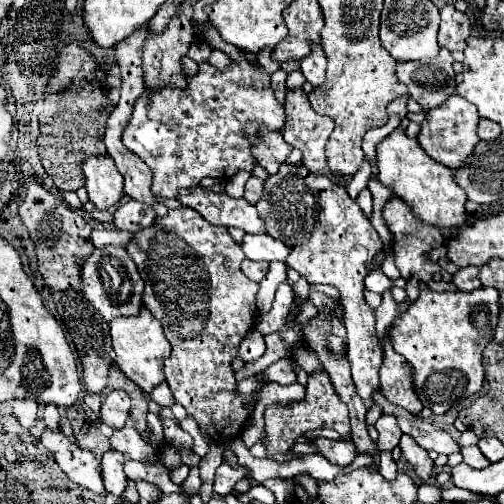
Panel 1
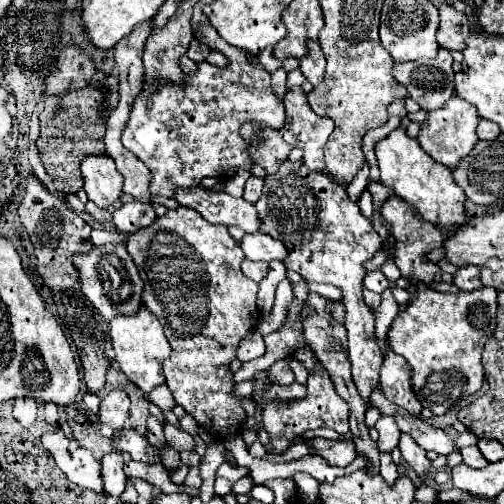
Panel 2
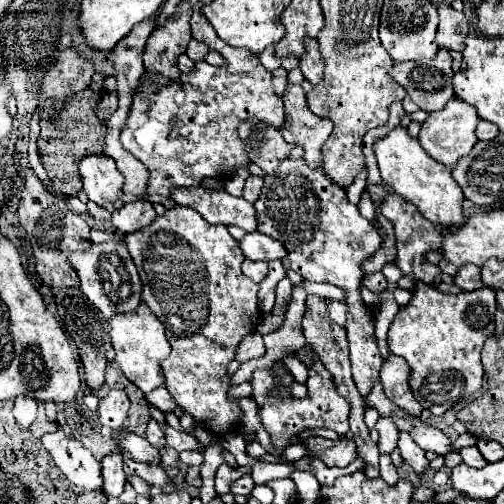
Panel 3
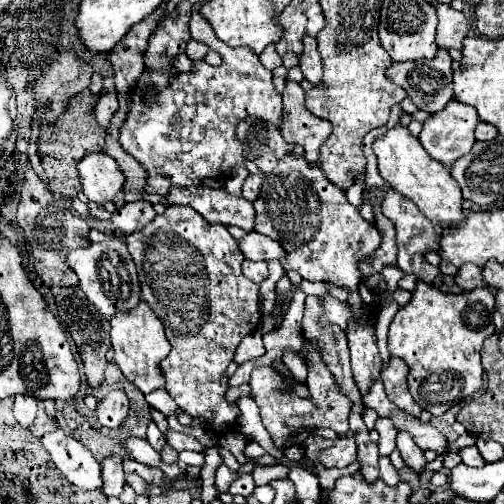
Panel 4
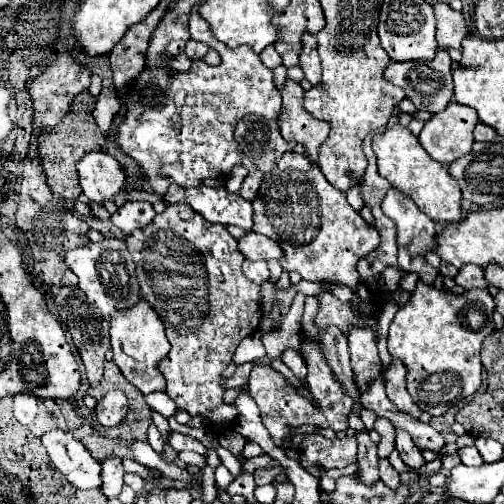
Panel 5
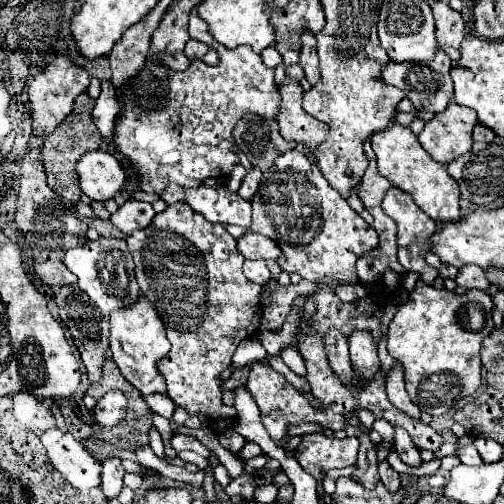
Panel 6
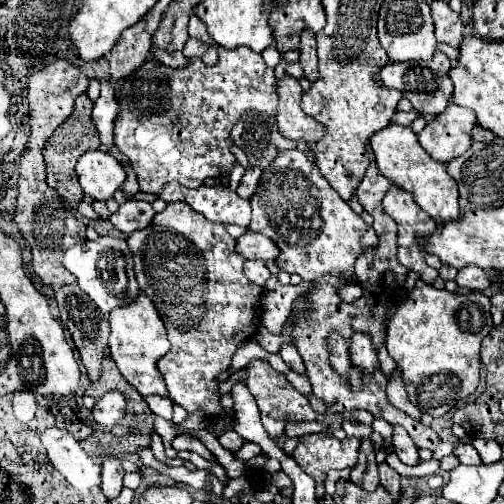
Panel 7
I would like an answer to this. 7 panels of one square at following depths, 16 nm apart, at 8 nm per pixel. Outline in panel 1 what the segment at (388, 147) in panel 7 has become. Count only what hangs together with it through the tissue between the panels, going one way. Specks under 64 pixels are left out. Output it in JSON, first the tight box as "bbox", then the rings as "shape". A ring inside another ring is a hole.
{"bbox":[378,128,468,232],"shape":[[[396,128],[386,140],[382,140],[378,144],[378,178],[380,182],[390,188],[394,192],[394,196],[398,196],[400,200],[404,200],[410,208],[412,208],[412,214],[424,222],[424,224],[432,224],[436,228],[440,228],[442,232],[454,232],[458,228],[462,228],[466,222],[468,222],[468,214],[466,214],[466,192],[456,184],[454,180],[454,172],[442,164],[438,164],[436,160],[432,160],[418,144],[418,140],[412,140],[408,138],[400,128]]]}

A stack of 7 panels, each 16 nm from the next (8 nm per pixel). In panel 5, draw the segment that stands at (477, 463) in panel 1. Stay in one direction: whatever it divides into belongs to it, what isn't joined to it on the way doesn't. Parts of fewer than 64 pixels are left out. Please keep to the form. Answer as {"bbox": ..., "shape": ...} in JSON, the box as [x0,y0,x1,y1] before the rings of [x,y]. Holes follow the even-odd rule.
{"bbox":[458,446,484,466],"shape":[[[466,446],[466,448],[460,448],[460,450],[458,450],[458,454],[460,454],[462,462],[464,462],[464,464],[468,464],[468,466],[480,466],[480,464],[484,464],[482,456],[478,454],[478,450],[476,450],[474,446]]]}

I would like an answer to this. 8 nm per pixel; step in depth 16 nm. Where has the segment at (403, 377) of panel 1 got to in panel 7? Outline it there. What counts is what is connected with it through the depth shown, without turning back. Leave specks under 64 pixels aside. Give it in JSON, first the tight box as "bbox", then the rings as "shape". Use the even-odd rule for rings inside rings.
{"bbox":[386,366,420,420],"shape":[[[396,366],[392,370],[392,374],[388,376],[388,386],[386,386],[386,394],[388,394],[388,400],[400,408],[402,412],[406,412],[410,418],[414,420],[420,420],[420,410],[408,400],[408,394],[404,392],[404,380],[400,380],[400,368]]]}

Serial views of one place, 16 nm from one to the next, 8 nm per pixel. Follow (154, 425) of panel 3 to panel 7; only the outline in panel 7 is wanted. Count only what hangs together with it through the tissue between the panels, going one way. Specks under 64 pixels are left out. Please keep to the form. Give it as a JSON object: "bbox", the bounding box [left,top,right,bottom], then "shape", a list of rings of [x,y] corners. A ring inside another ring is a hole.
{"bbox":[150,430,167,463],"shape":[[[154,430],[151,433],[150,448],[152,449],[154,455],[156,456],[156,458],[158,458],[158,460],[164,463],[167,461],[167,456],[164,453],[164,445],[162,439]]]}

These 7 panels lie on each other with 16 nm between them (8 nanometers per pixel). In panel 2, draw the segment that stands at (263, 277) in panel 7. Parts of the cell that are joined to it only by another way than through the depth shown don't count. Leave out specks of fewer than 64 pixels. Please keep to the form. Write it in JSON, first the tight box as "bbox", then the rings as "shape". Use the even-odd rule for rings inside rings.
{"bbox":[242,260,268,282],"shape":[[[244,260],[242,262],[242,272],[254,280],[254,282],[260,282],[266,274],[268,274],[268,264],[266,262],[252,262],[252,260]]]}

